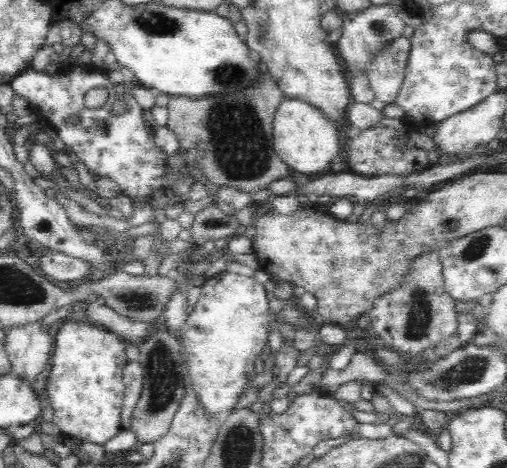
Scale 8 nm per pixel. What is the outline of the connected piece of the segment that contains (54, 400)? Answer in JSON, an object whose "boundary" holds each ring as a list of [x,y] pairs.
{"boundary":[[[64,321],[55,334],[54,343],[53,362],[43,397],[55,412],[52,423],[65,438],[105,446],[123,431],[122,371],[129,361],[125,350],[131,343],[106,328],[79,321]]]}

